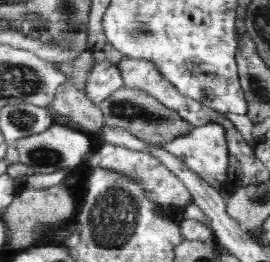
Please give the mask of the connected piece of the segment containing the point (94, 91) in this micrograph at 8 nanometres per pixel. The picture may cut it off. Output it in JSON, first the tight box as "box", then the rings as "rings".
{"box":[83,59,124,104],"rings":[[[106,59],[92,68],[83,91],[92,102],[100,104],[102,100],[105,100],[113,91],[120,89],[122,85],[124,85],[122,71]]]}

